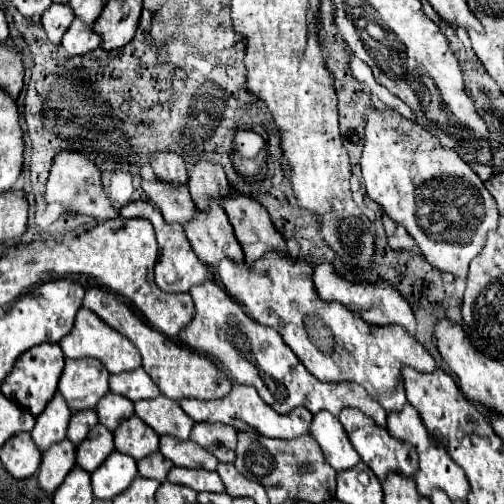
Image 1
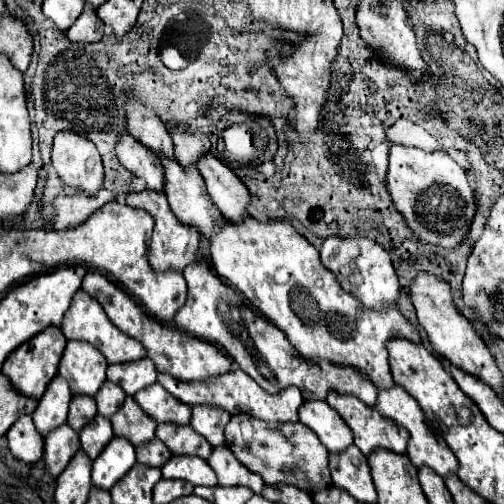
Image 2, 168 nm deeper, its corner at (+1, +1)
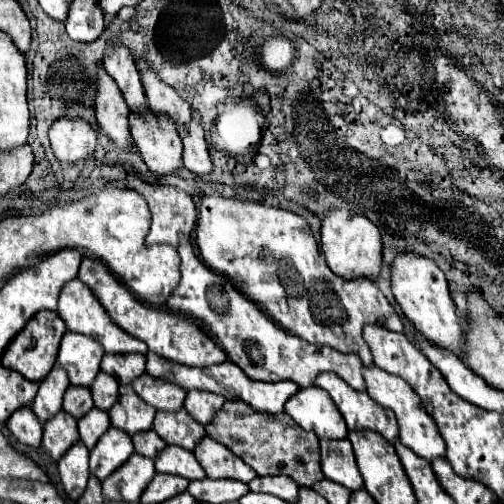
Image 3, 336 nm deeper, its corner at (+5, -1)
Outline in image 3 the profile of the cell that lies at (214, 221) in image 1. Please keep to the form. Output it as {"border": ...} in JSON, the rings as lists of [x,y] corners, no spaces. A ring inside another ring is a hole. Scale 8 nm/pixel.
{"border":[[[130,111],[130,135],[134,135],[134,145],[152,173],[166,175],[182,167],[182,141],[176,123],[170,123],[166,115],[158,117],[150,111],[146,119],[138,119]]]}

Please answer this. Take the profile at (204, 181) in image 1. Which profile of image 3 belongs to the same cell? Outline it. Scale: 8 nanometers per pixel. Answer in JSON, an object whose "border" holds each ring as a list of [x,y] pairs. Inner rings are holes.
{"border":[[[150,65],[142,67],[140,79],[142,79],[142,87],[146,91],[148,107],[152,111],[168,113],[172,117],[172,121],[176,121],[176,123],[190,121],[190,105],[170,85],[162,83],[162,79],[158,79],[158,75],[154,75],[154,69]]]}

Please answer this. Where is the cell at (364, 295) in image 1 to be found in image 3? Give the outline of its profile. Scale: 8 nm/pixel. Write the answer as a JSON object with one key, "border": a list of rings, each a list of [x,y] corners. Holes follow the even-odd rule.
{"border":[[[330,209],[330,213],[326,213],[322,217],[322,253],[326,257],[326,263],[330,265],[330,269],[346,279],[352,277],[370,277],[374,279],[380,271],[382,265],[382,239],[380,239],[380,231],[378,227],[366,219],[364,215],[354,215],[346,209]]]}

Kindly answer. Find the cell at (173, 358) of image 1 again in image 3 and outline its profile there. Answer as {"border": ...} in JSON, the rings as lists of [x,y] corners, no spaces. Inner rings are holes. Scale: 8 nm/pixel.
{"border":[[[84,257],[80,263],[78,279],[92,287],[92,291],[96,293],[100,303],[106,307],[112,321],[118,327],[122,327],[126,333],[142,339],[150,351],[188,367],[210,367],[210,365],[226,361],[226,353],[222,351],[222,347],[216,345],[214,339],[202,327],[198,327],[196,323],[190,323],[186,317],[174,315],[172,311],[146,307],[146,303],[142,303],[136,295],[130,295],[130,291],[126,291],[126,287],[122,287],[122,283],[118,283],[118,279],[110,271],[106,271],[102,263],[98,263],[98,259]]]}

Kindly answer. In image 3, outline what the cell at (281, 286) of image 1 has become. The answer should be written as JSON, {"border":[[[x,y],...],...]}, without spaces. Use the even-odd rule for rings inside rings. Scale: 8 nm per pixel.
{"border":[[[204,195],[196,221],[196,243],[202,259],[210,269],[228,277],[236,289],[240,289],[250,301],[254,301],[262,311],[266,311],[282,329],[308,343],[330,345],[332,349],[342,353],[356,353],[362,363],[370,365],[372,353],[362,337],[362,327],[366,323],[376,323],[392,331],[404,331],[400,317],[380,293],[374,281],[338,279],[338,275],[330,271],[326,259],[318,251],[318,243],[312,237],[308,223],[292,211],[266,207],[260,201],[242,201],[238,197]]]}

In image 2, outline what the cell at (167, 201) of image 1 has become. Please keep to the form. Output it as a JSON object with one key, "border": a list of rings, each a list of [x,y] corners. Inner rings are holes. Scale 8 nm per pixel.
{"border":[[[128,133],[122,137],[122,141],[116,145],[118,161],[132,171],[136,177],[146,181],[146,189],[162,193],[164,191],[164,167],[154,153],[150,153],[144,145],[140,145],[134,137]]]}

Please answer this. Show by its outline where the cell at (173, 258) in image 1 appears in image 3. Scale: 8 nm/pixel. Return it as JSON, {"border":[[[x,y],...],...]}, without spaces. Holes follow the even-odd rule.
{"border":[[[128,175],[126,179],[126,187],[138,191],[148,207],[150,207],[150,215],[152,215],[152,225],[150,231],[146,235],[146,245],[156,245],[156,243],[166,243],[172,247],[178,247],[178,233],[192,233],[192,229],[196,227],[196,205],[190,197],[190,193],[182,191],[180,187],[174,185],[158,185],[158,183],[146,183],[142,179],[138,179],[136,175]]]}

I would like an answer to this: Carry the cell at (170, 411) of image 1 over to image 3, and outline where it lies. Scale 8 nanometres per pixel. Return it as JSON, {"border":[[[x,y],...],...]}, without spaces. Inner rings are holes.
{"border":[[[142,373],[138,379],[134,379],[132,387],[146,403],[156,409],[178,411],[184,405],[186,391],[182,391],[182,387],[174,387],[174,383],[162,383],[162,379],[154,379],[152,375]]]}

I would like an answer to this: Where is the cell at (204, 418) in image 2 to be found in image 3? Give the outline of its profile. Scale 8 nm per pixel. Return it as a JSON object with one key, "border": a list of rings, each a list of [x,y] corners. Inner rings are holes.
{"border":[[[188,391],[184,399],[184,407],[198,423],[206,425],[216,415],[216,411],[224,405],[224,401],[226,399],[222,399],[222,395],[214,395],[208,391]]]}

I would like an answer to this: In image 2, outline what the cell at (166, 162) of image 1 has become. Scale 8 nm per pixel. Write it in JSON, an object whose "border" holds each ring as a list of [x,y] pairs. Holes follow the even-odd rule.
{"border":[[[130,101],[126,105],[128,113],[128,133],[138,139],[144,147],[148,147],[158,157],[174,159],[174,145],[170,141],[170,133],[166,133],[166,125],[158,115],[148,111],[138,101]]]}

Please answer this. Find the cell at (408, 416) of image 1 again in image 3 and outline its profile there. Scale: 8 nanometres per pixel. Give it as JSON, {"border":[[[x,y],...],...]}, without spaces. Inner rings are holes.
{"border":[[[370,365],[370,367],[362,367],[362,375],[364,375],[364,381],[366,381],[366,391],[368,395],[380,403],[382,407],[388,407],[394,411],[396,419],[398,419],[398,427],[400,427],[400,441],[410,447],[418,457],[426,459],[426,461],[434,461],[436,457],[442,457],[446,453],[446,447],[444,447],[444,439],[440,437],[438,433],[438,427],[434,423],[434,419],[426,413],[420,397],[412,391],[412,387],[402,379],[402,377],[396,377],[396,375],[390,375],[386,371],[382,371],[380,367],[376,365]]]}

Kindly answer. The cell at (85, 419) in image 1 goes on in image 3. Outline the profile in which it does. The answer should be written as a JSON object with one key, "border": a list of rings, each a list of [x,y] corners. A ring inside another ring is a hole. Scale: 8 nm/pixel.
{"border":[[[70,385],[70,387],[66,389],[64,409],[66,409],[74,419],[84,417],[92,407],[94,407],[94,403],[92,403],[92,395],[90,395],[90,387],[74,387],[74,385]]]}

